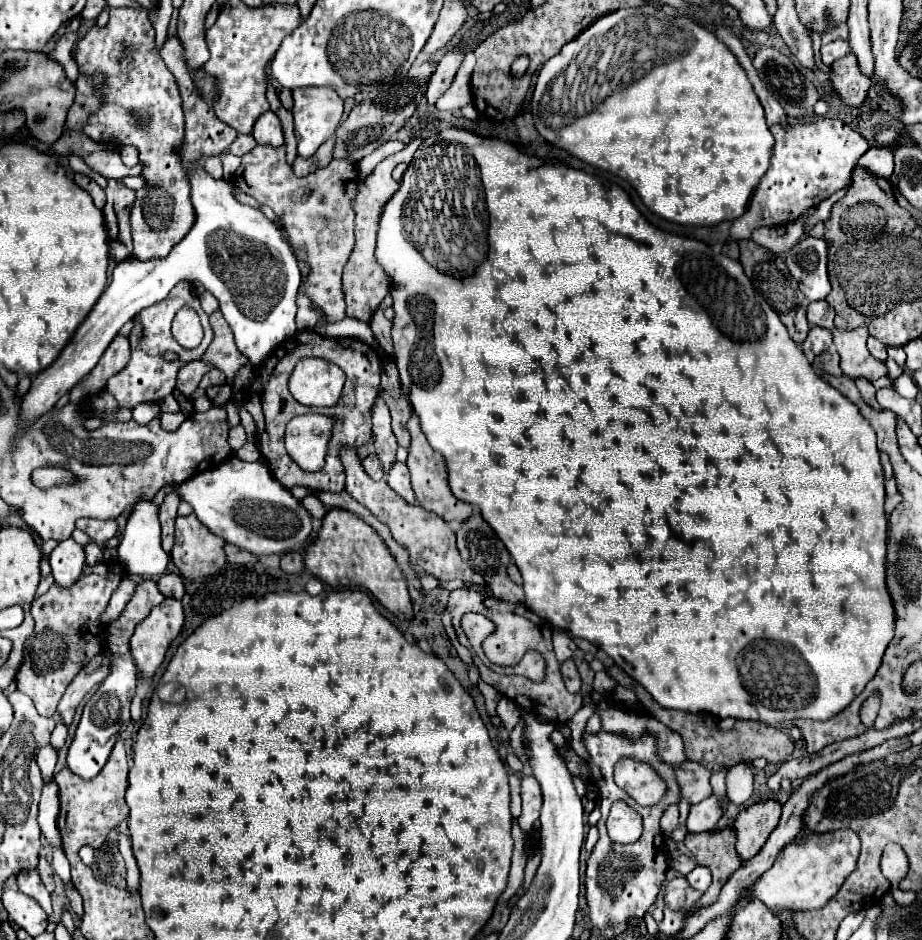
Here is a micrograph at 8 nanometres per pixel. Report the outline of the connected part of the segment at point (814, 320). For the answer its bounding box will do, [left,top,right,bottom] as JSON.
[807,301,833,329]

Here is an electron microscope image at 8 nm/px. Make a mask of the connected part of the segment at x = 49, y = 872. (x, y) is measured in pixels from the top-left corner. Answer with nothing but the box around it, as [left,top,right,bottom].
[39,857,55,893]

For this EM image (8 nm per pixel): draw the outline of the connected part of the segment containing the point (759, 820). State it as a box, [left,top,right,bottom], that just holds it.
[733,799,781,861]

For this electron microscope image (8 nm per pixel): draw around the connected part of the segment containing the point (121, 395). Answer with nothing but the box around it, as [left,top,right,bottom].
[107,281,213,409]

